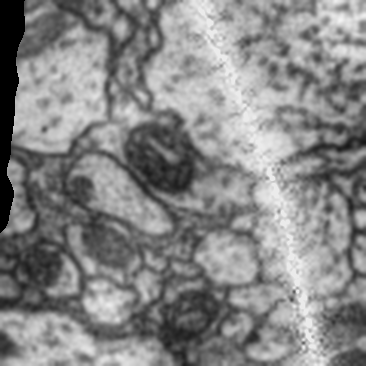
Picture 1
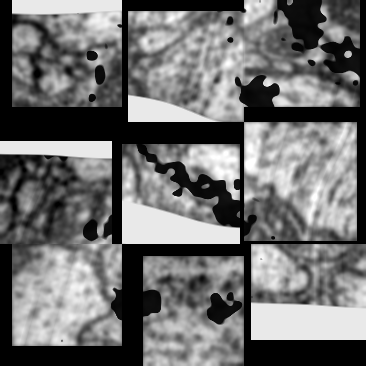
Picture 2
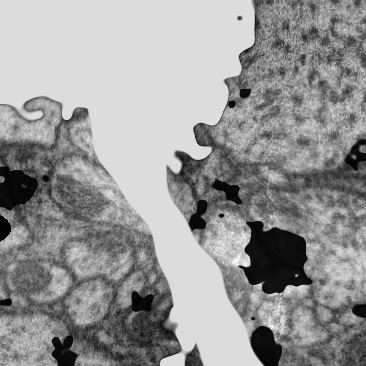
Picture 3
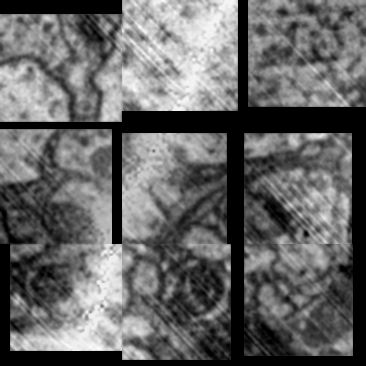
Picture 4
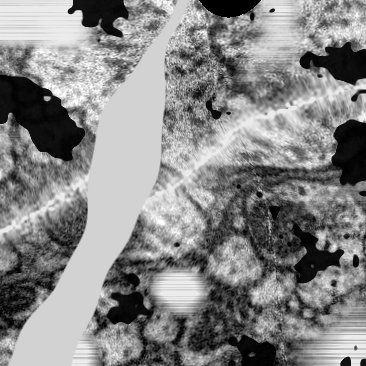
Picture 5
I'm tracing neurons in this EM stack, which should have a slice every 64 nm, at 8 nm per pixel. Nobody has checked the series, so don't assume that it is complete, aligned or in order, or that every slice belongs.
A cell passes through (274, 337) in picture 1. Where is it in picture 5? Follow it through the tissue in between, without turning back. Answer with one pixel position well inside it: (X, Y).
(294, 326)

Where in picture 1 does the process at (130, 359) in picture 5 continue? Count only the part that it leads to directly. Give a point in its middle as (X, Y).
(106, 306)

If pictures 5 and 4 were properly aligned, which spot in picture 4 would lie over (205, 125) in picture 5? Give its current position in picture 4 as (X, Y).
(225, 84)

